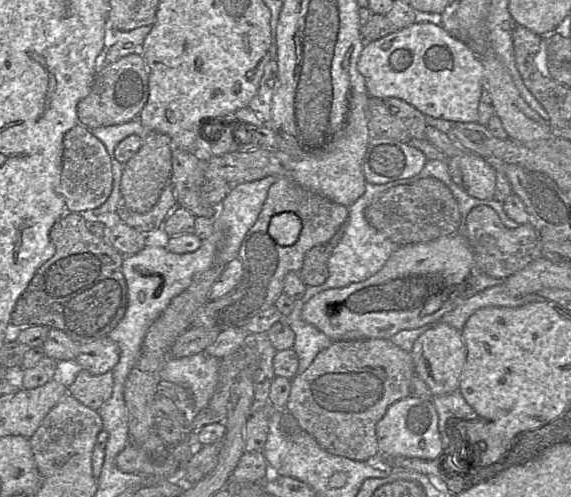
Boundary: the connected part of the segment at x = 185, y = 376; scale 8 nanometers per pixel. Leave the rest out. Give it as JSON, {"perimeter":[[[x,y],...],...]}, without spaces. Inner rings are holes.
{"perimeter":[[[205,351],[179,359],[168,357],[161,370],[161,381],[186,388],[191,394],[193,411],[198,412],[214,394],[221,359]]]}

